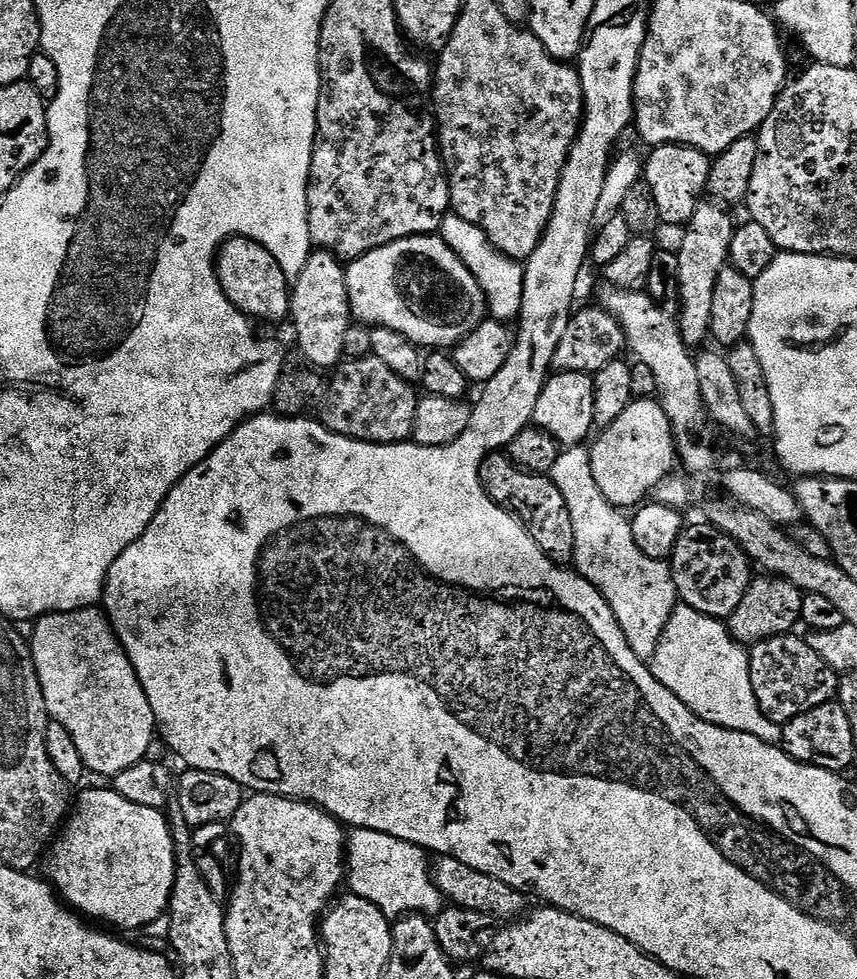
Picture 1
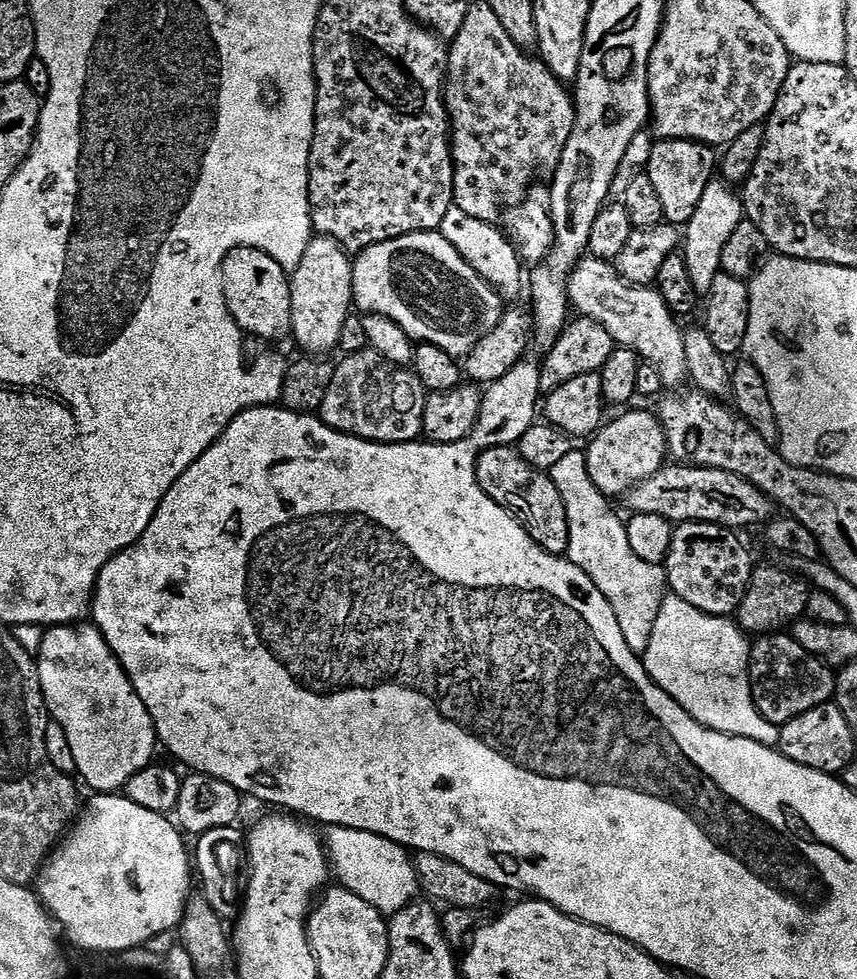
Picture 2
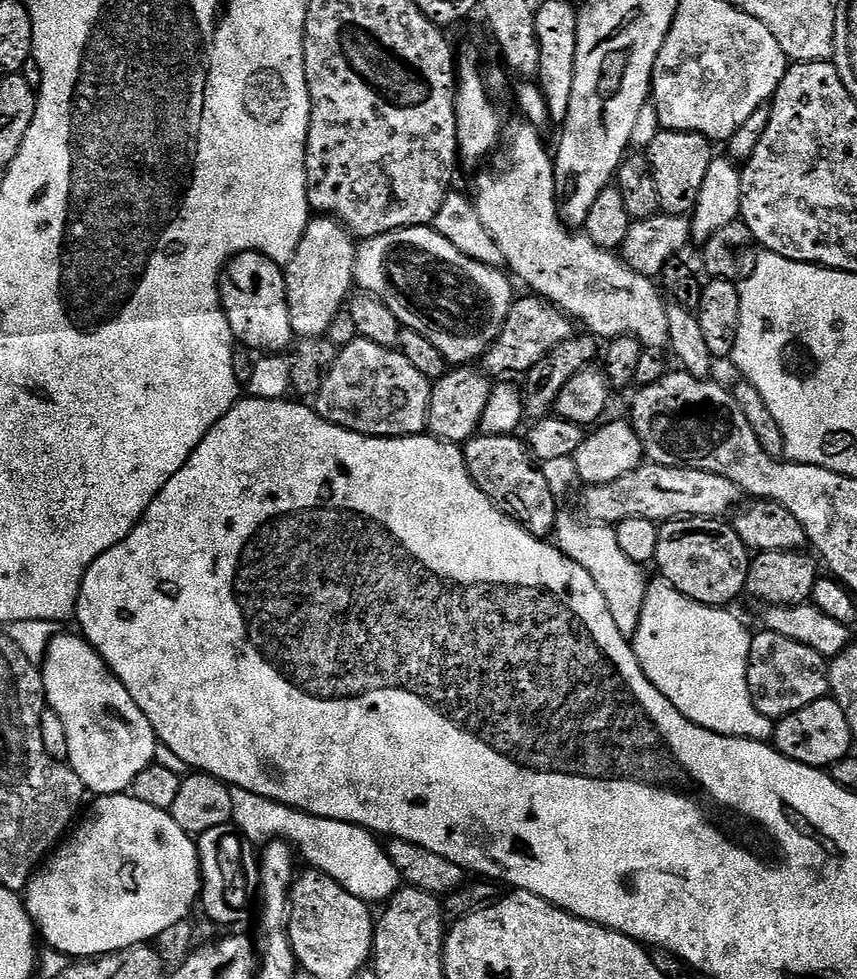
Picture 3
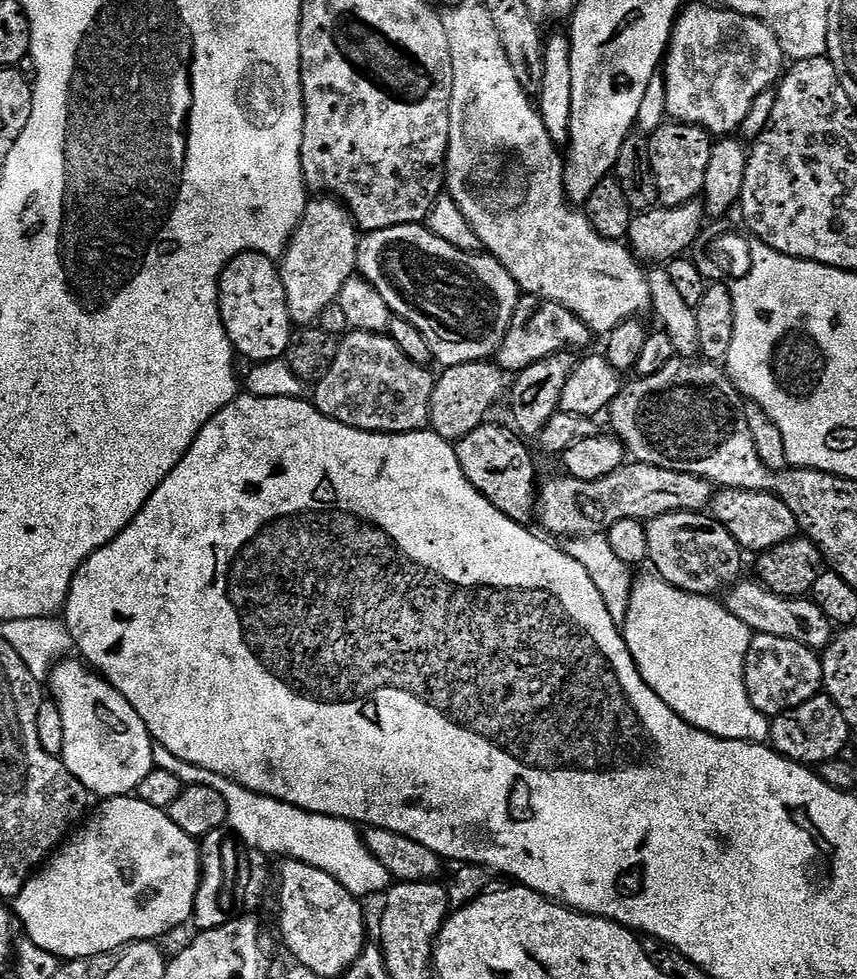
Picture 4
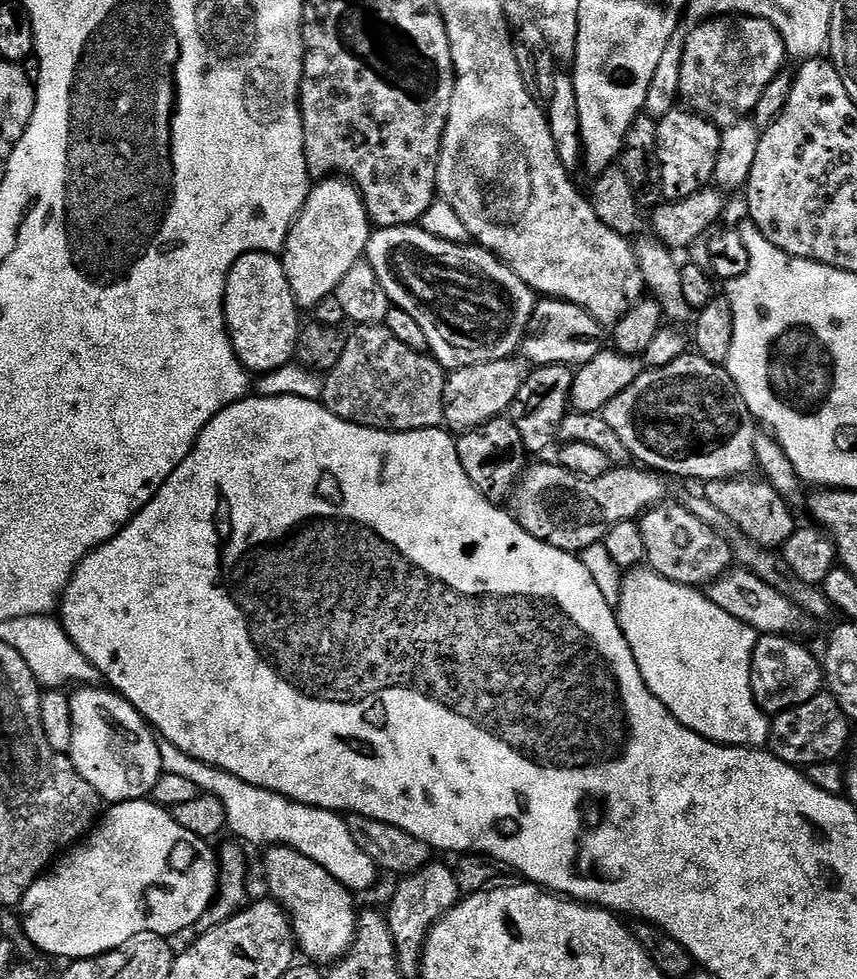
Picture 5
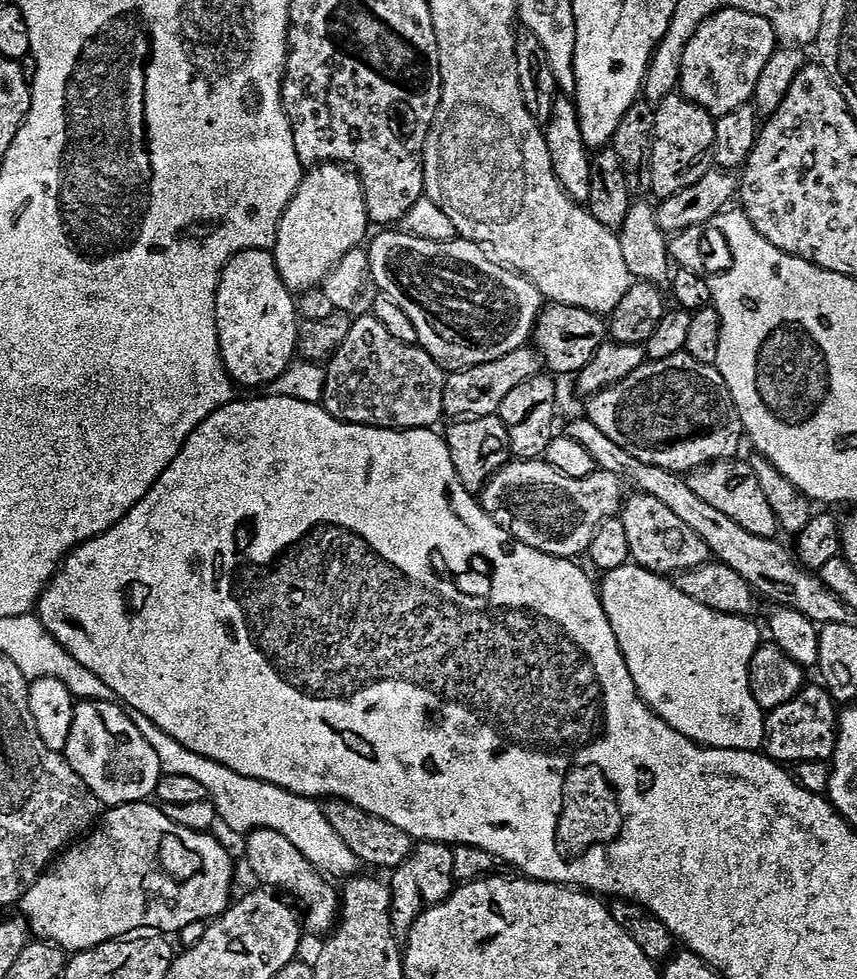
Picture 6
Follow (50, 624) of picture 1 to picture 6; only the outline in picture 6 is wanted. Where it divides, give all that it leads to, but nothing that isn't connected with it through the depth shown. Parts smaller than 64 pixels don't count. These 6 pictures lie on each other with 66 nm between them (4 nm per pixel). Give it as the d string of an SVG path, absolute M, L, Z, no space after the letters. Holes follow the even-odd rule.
M112 700L77 703L74 726L70 726L70 742L66 742L63 755L104 806L147 801L155 793L162 775L154 746L138 734L138 726L134 726L131 715Z

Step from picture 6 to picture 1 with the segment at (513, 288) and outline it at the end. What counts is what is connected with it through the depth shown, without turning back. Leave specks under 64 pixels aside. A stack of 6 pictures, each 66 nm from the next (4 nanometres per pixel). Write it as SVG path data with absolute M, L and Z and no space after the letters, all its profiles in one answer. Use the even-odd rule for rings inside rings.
M438 234L402 238L351 261L346 268L346 290L353 321L372 328L394 330L424 350L455 349L463 336L473 332L486 318L484 291L458 254L454 254Z

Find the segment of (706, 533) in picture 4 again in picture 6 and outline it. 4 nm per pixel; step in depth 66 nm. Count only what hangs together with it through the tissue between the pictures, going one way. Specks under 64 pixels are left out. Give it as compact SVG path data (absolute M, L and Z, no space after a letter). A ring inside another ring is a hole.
M632 494L625 499L618 517L626 526L626 539L630 542L630 557L640 567L655 572L661 578L673 574L689 572L709 563L708 544L674 514L674 510L662 506L658 498L643 494ZM672 572L672 573L671 573Z

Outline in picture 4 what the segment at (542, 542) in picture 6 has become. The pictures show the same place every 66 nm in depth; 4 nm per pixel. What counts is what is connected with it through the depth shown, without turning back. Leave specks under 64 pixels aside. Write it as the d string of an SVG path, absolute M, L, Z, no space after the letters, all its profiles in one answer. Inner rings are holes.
M626 462L606 478L563 479L550 481L538 492L538 524L540 520L543 531L552 538L604 534L623 520L647 522L671 512L704 512L714 495L714 486L708 480L639 462Z

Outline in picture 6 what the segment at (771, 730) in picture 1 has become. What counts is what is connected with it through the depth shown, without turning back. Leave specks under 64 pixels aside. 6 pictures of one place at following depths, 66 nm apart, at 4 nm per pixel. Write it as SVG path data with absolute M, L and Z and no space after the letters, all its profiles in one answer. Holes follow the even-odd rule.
M635 562L623 564L618 570L607 573L603 577L604 588L599 589L600 601L604 603L606 618L614 630L614 638L618 638L618 646L626 658L626 666L630 670L630 678L634 678L634 686L638 694L645 700L669 724L678 734L690 738L695 744L703 744L705 748L721 748L722 750L746 750L747 752L758 752L764 746L764 722L766 713L763 708L754 702L754 694L750 690L750 662L754 658L756 649L762 643L760 632L751 623L751 619L742 616L727 616L721 612L710 610L698 602L679 594L673 596L660 596L661 577L655 572L640 567Z

